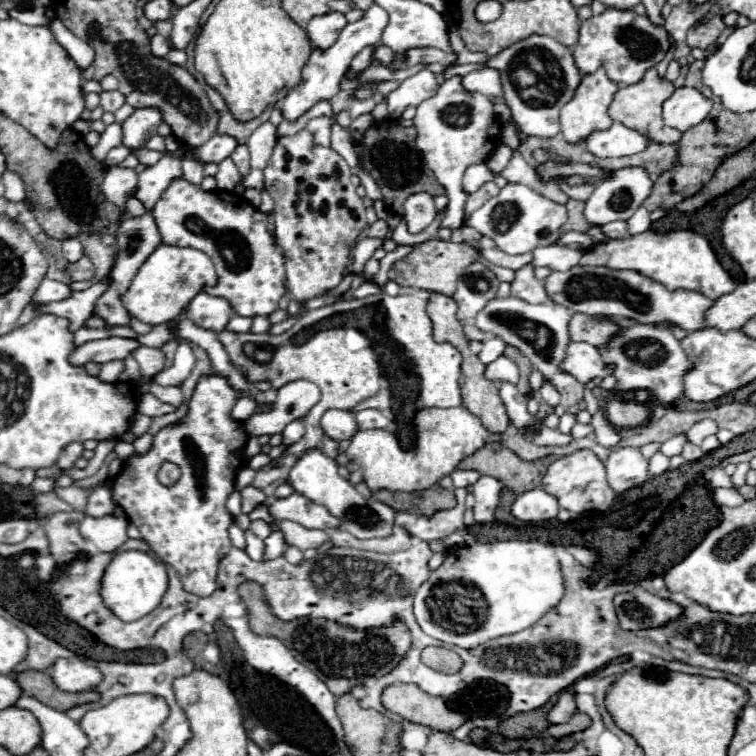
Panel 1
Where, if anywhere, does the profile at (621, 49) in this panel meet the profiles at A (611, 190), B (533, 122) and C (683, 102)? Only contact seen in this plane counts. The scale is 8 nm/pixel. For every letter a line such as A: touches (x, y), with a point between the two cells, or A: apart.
A: apart
B: touches (574, 62)
C: apart

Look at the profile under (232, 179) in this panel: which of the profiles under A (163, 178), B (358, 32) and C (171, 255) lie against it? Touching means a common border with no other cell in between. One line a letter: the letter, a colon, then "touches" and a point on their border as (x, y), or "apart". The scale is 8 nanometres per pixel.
A: apart
B: apart
C: apart

